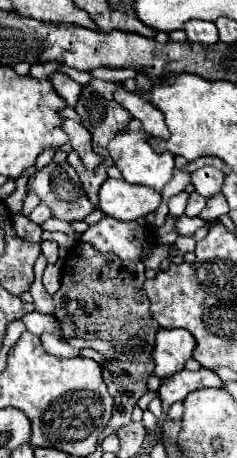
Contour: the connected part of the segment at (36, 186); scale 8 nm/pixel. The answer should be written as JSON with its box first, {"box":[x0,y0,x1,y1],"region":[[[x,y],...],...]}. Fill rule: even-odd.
{"box":[28,162,94,222],"region":[[[50,162],[28,182],[30,192],[34,192],[44,204],[50,206],[52,216],[64,222],[84,220],[94,206],[82,190],[80,178],[68,162]]]}

